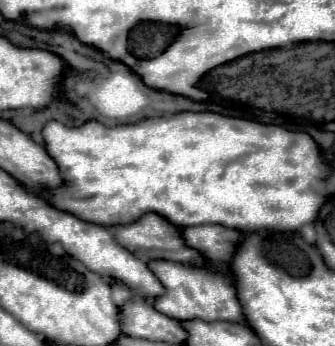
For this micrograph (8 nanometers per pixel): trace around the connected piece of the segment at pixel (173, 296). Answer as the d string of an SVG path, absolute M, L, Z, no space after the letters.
M150 259L148 267L160 283L164 283L164 295L152 299L152 307L172 319L204 319L204 321L244 321L242 307L236 297L234 281L228 271L214 267L188 267L184 263L172 263L168 259Z

